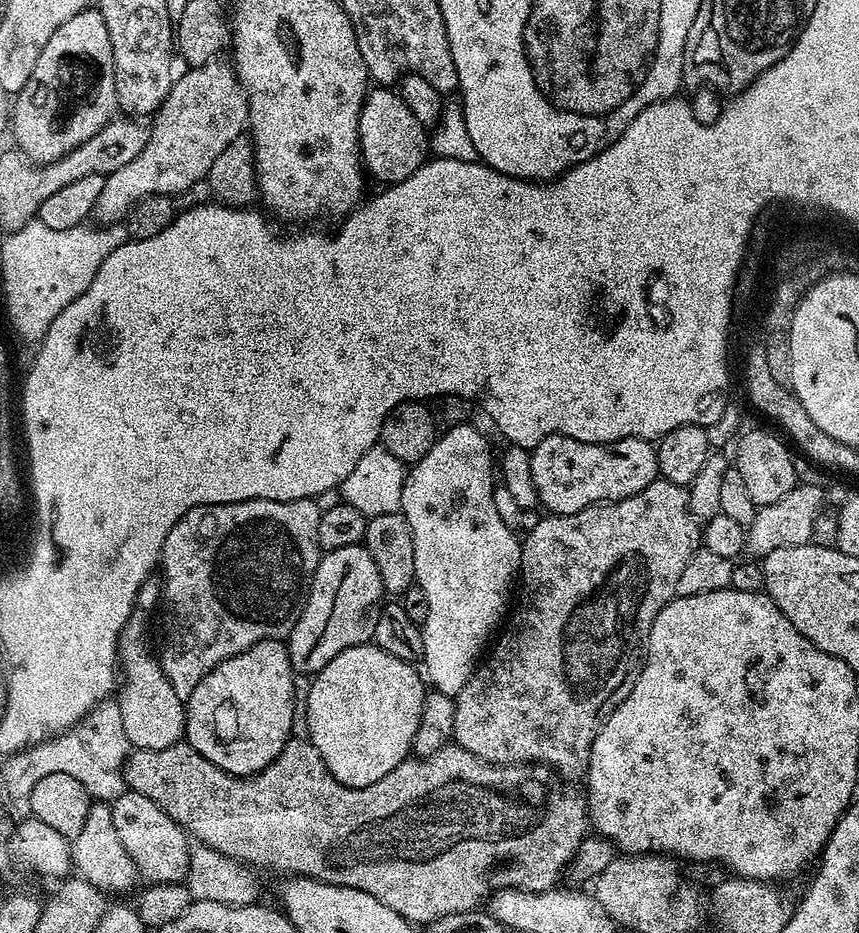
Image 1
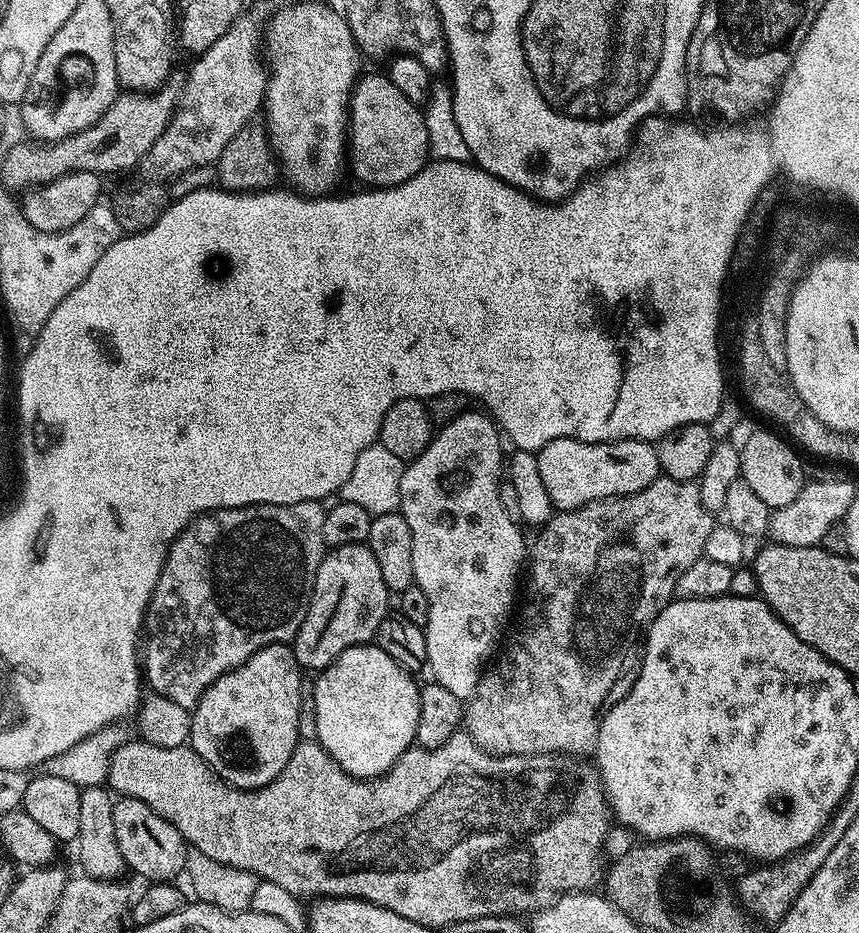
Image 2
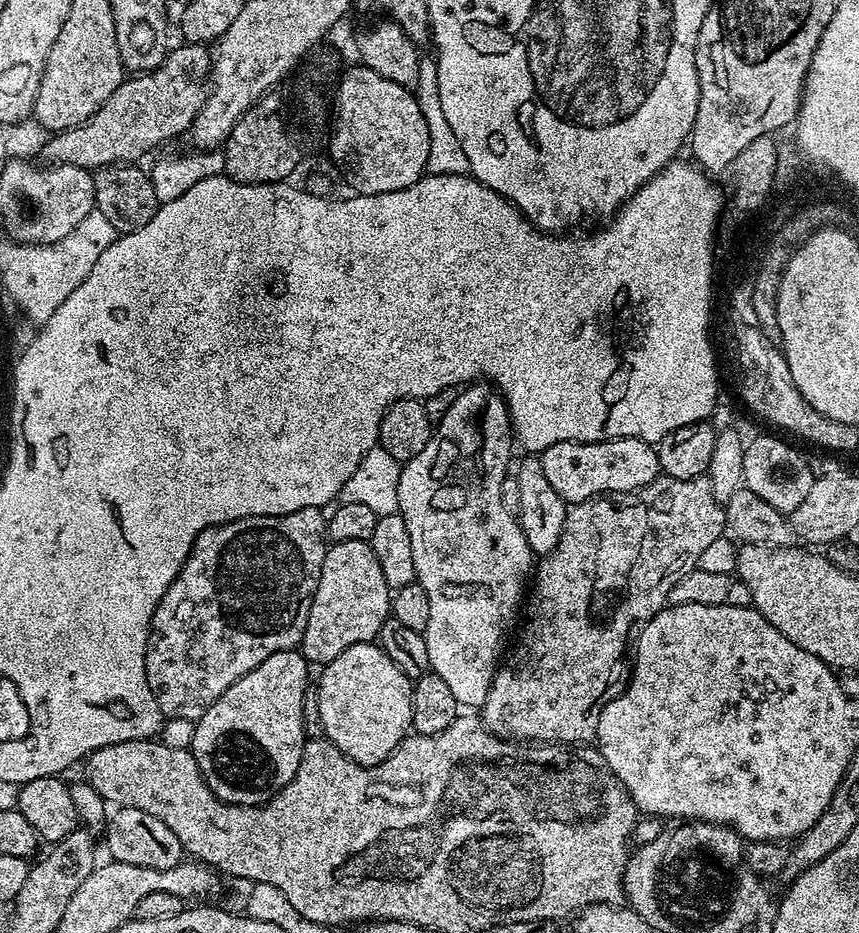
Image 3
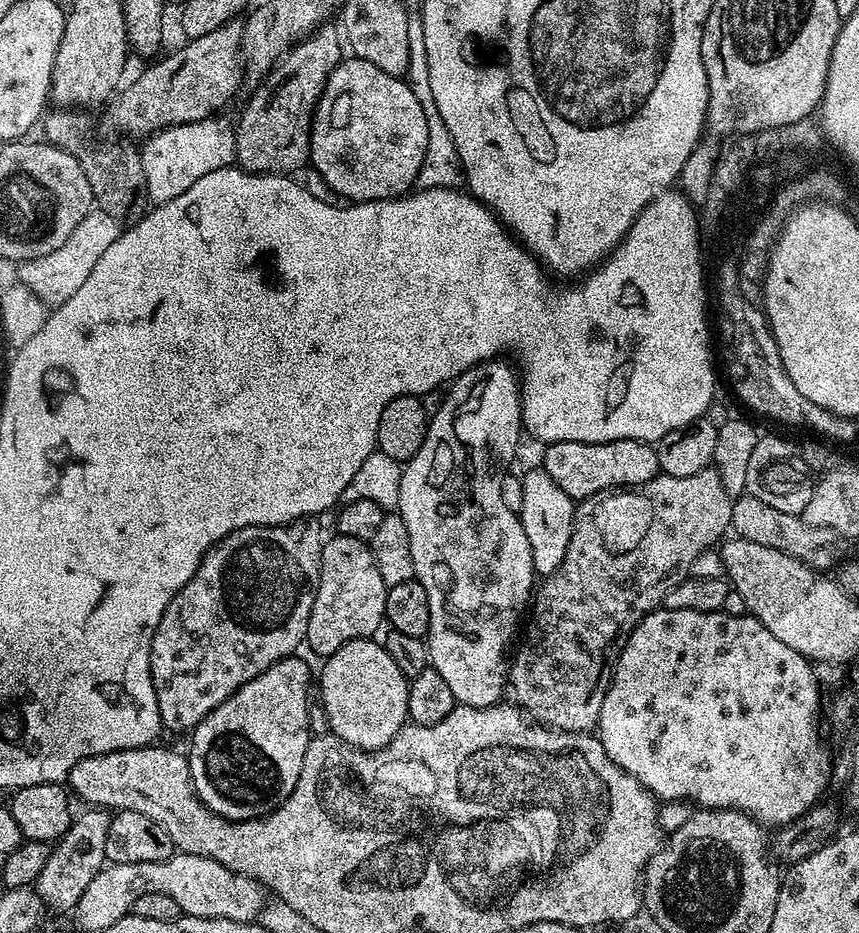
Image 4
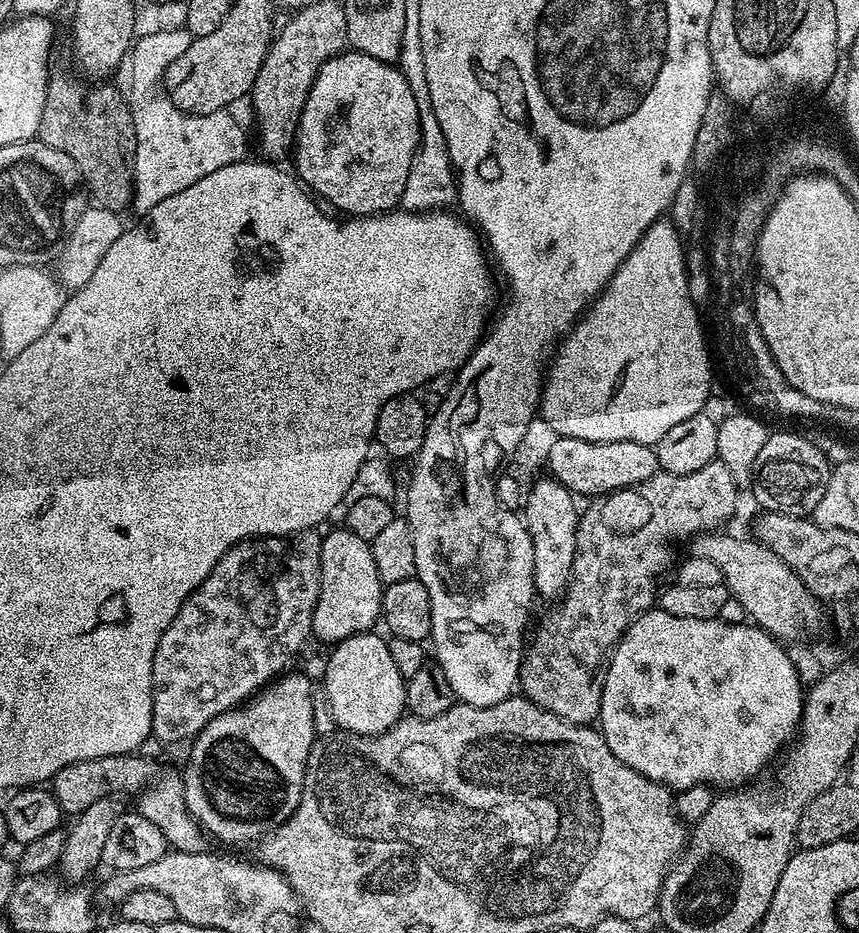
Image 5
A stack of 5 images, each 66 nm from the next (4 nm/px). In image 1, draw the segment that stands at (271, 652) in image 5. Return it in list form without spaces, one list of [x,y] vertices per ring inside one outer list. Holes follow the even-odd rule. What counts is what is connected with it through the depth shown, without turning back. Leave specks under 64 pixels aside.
[[[258,498],[194,506],[178,518],[170,534],[166,534],[159,563],[162,572],[164,568],[162,608],[164,604],[168,617],[164,620],[164,645],[158,648],[158,659],[174,686],[174,694],[187,698],[194,694],[198,682],[226,658],[242,654],[242,650],[250,650],[250,646],[263,640],[284,640],[292,633],[300,617],[300,603],[306,596],[304,583],[320,565],[320,513],[312,498]]]

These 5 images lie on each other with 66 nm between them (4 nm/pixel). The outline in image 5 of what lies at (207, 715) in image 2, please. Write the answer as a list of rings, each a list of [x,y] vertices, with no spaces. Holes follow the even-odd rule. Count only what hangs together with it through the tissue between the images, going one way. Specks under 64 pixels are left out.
[[[289,671],[260,689],[247,702],[218,714],[191,741],[188,769],[183,769],[184,797],[188,813],[196,819],[209,837],[224,844],[259,841],[273,828],[290,819],[302,798],[306,762],[312,743],[318,739],[311,706],[313,681],[300,672]]]

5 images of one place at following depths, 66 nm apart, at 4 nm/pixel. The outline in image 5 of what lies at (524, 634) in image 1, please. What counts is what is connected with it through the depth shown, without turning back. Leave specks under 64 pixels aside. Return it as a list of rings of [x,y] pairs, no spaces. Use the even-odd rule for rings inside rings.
[[[719,458],[711,460],[702,470],[694,470],[694,474],[682,474],[675,476],[669,472],[657,471],[646,482],[636,485],[635,488],[620,488],[616,492],[610,492],[603,496],[595,497],[588,509],[579,513],[576,521],[576,549],[574,550],[574,562],[572,563],[572,574],[568,579],[568,587],[564,589],[563,596],[559,597],[557,608],[552,608],[544,616],[544,621],[540,624],[540,629],[536,632],[536,637],[531,637],[524,653],[524,660],[520,663],[520,676],[518,679],[518,688],[524,697],[530,702],[534,702],[538,707],[545,708],[547,712],[552,712],[555,716],[561,716],[571,724],[591,725],[599,717],[600,703],[602,702],[602,690],[606,682],[606,670],[608,669],[608,659],[612,656],[612,649],[620,641],[624,631],[627,630],[643,612],[653,607],[654,601],[658,596],[658,587],[656,588],[656,579],[667,570],[671,569],[672,552],[668,547],[671,546],[672,540],[681,540],[687,542],[693,536],[701,532],[715,532],[723,529],[724,523],[731,518],[736,512],[736,495],[738,489],[734,478],[730,475],[730,470]]]

